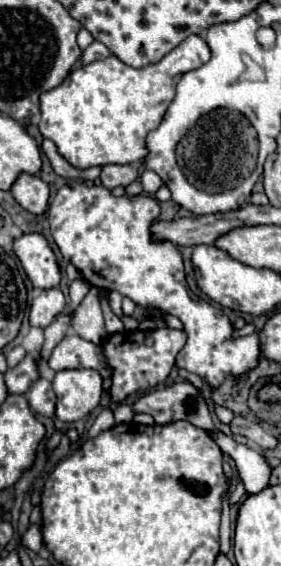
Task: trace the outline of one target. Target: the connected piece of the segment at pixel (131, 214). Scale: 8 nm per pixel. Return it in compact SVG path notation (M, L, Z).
M70 183L58 189L54 197L54 213L50 205L50 229L56 245L60 247L64 259L68 259L82 275L82 279L98 289L106 291L118 291L124 297L130 297L138 307L144 309L158 309L168 315L176 315L184 331L188 335L186 347L176 357L176 365L200 375L210 387L218 387L228 375L246 375L258 365L260 357L260 335L252 333L248 337L232 337L234 327L230 319L224 315L222 309L216 309L218 305L210 305L208 301L202 301L198 297L192 297L186 285L184 275L184 261L178 249L174 245L158 245L150 241L150 221L156 221L160 215L160 207L152 197L114 197L106 187L94 185L88 187L84 183Z

